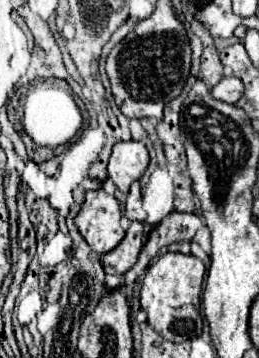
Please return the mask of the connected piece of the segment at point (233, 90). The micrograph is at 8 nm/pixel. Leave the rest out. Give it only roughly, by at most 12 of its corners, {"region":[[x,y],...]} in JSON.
{"region":[[227,76],[211,92],[217,100],[235,104],[243,82]]}

